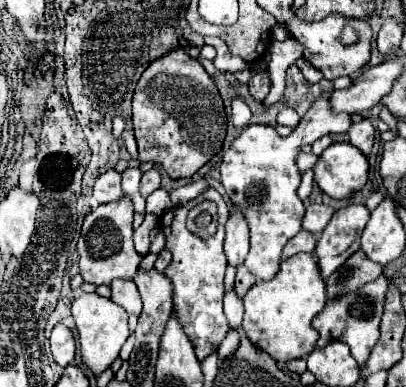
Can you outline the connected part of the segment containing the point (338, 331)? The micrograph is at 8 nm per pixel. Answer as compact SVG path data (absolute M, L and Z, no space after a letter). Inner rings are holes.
M380 275L376 281L366 283L362 289L354 293L346 293L338 301L328 301L326 309L312 321L314 329L320 333L320 339L316 343L316 349L324 349L330 341L342 341L350 347L352 357L356 359L358 367L364 369L376 341L380 339L380 315L384 307L384 295L388 289L388 279Z

